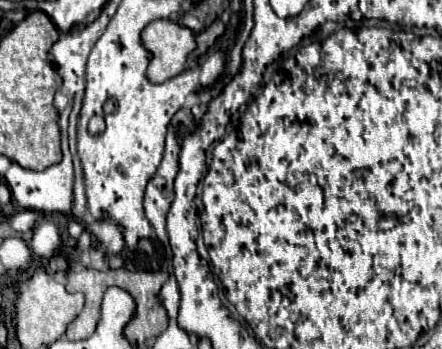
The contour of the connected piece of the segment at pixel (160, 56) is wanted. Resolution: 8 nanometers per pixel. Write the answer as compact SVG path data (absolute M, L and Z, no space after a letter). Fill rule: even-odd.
M155 20L141 32L141 44L153 56L147 68L149 82L163 84L183 72L185 60L195 48L195 36L177 22Z

